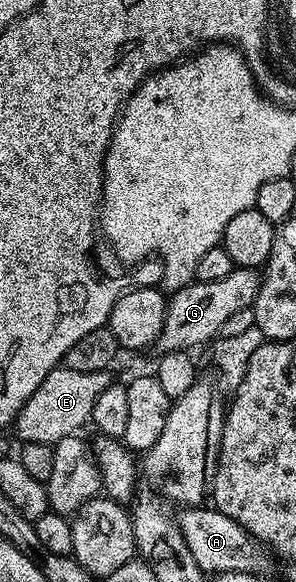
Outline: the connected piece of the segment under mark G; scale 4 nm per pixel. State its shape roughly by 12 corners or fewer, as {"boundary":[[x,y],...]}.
{"boundary":[[257,270],[191,282],[167,302],[159,354],[211,342],[252,307]]}

